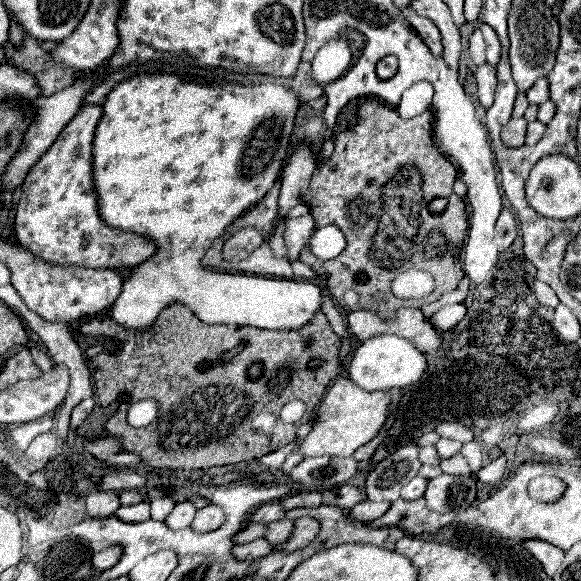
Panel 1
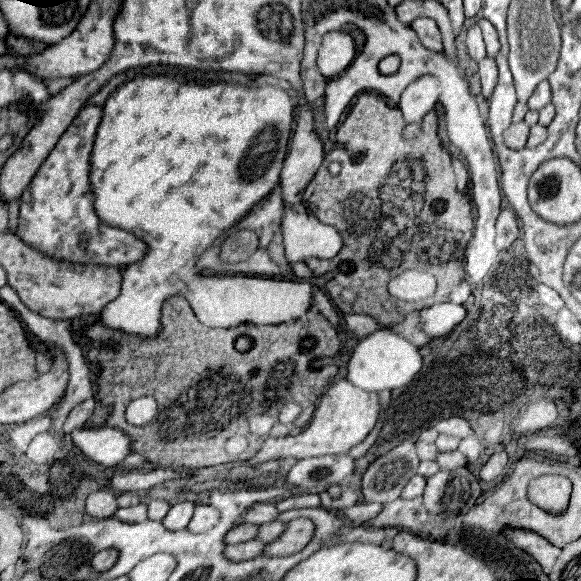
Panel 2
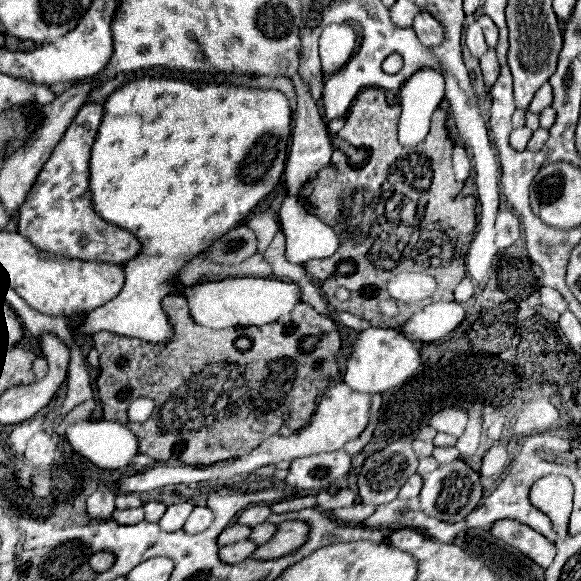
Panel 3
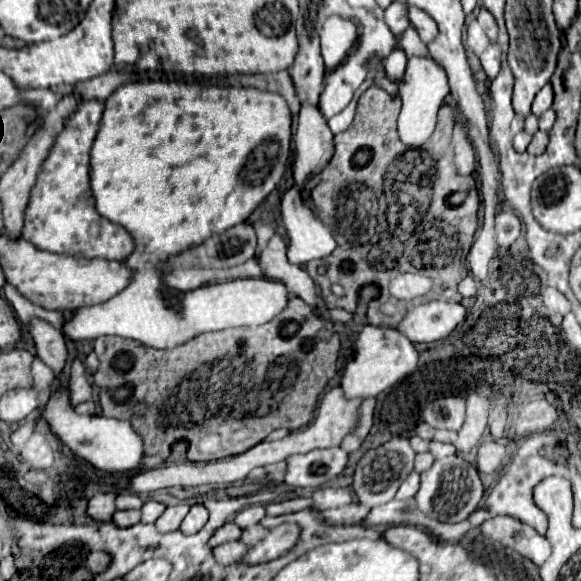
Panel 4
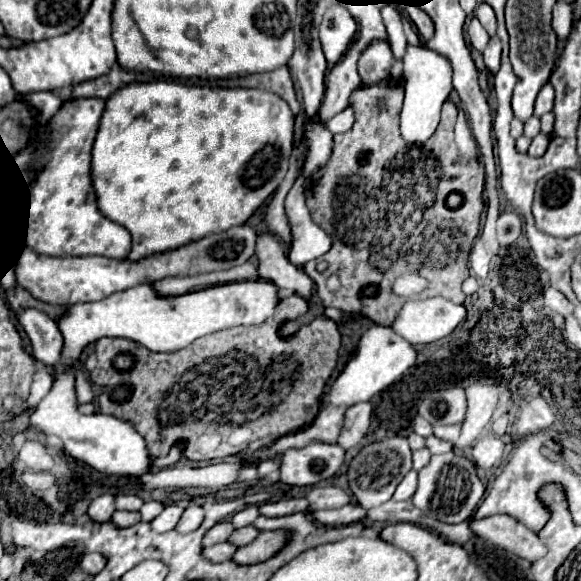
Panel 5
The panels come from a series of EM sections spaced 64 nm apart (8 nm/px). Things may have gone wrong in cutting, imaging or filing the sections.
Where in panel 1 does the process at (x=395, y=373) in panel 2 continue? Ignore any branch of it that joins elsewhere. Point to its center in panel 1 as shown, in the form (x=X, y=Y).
(x=386, y=362)

